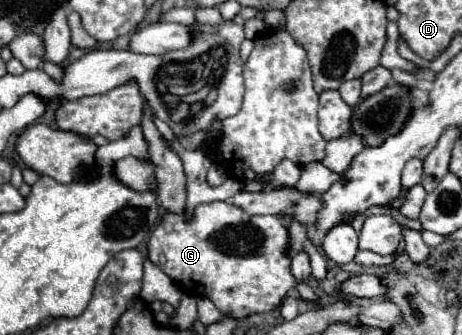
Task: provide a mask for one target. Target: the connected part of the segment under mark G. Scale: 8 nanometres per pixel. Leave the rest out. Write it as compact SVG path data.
M229 202L199 204L189 222L185 222L185 218L179 214L167 212L159 222L159 226L153 230L147 244L149 260L157 264L169 278L173 278L185 294L195 298L209 298L223 314L229 314L233 318L245 318L251 314L269 312L277 308L291 288L295 288L307 302L319 300L319 296L309 284L297 282L291 276L289 270L291 258L287 254L287 246L289 246L289 232L285 220L277 216L249 216Z

